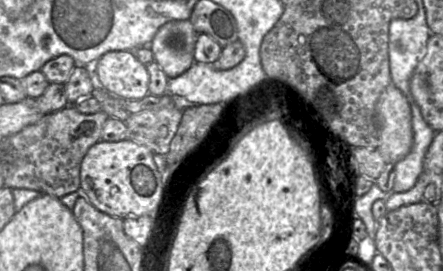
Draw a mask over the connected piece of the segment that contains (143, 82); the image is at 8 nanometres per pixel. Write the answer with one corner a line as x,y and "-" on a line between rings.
110,51
92,66
98,86
112,96
140,100
149,94
149,74
133,51

